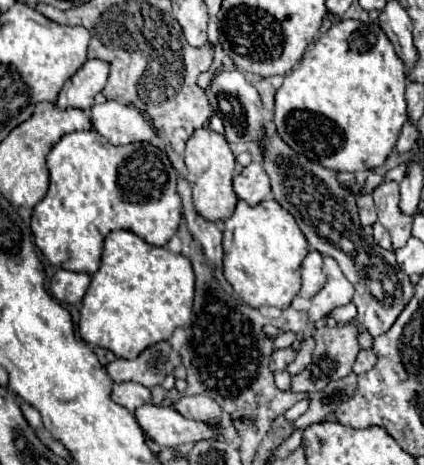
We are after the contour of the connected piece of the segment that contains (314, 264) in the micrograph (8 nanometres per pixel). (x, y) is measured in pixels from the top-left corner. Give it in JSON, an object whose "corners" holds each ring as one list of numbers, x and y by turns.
{"corners":[[311,249,301,263,301,277,303,277,303,287,299,291,301,297,313,297,321,291,321,287,327,281,321,267,323,267,323,255]]}

